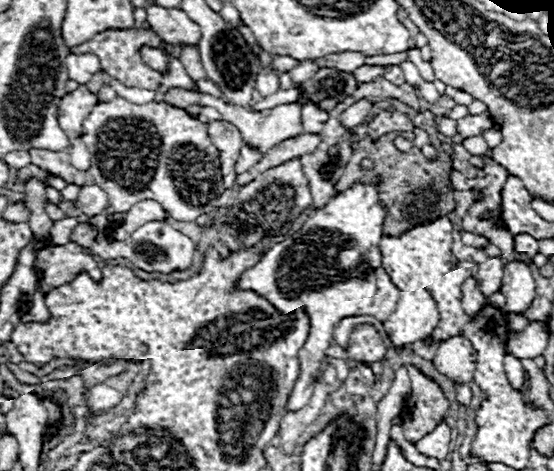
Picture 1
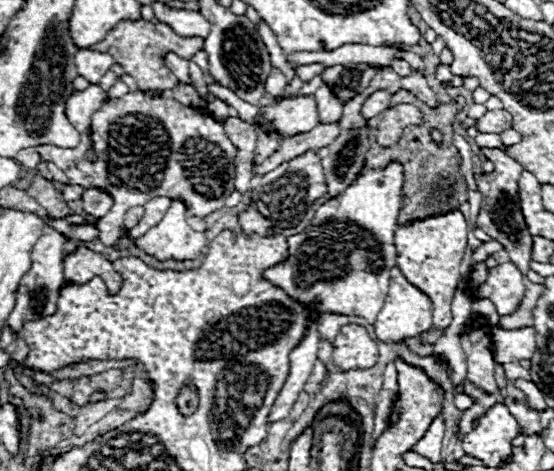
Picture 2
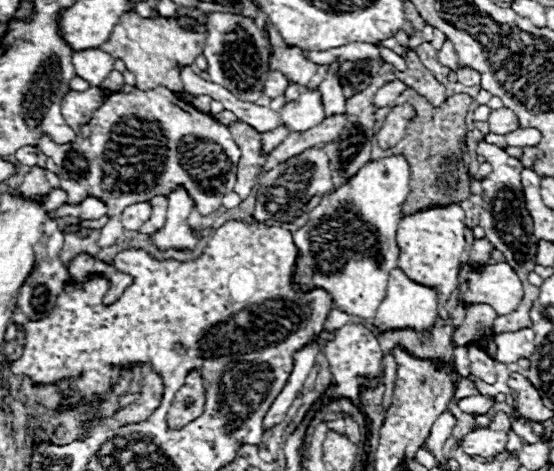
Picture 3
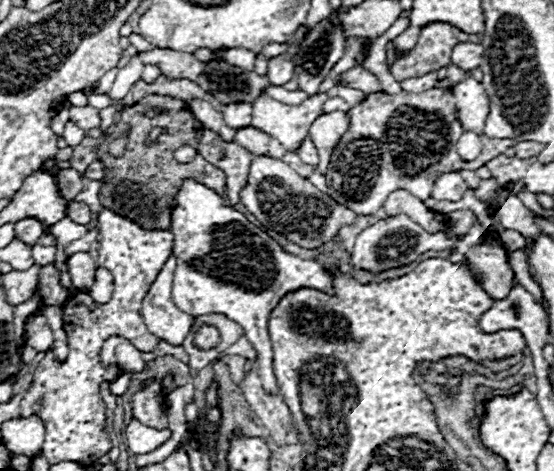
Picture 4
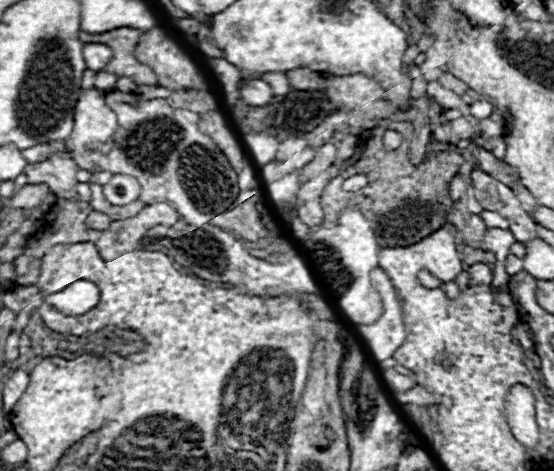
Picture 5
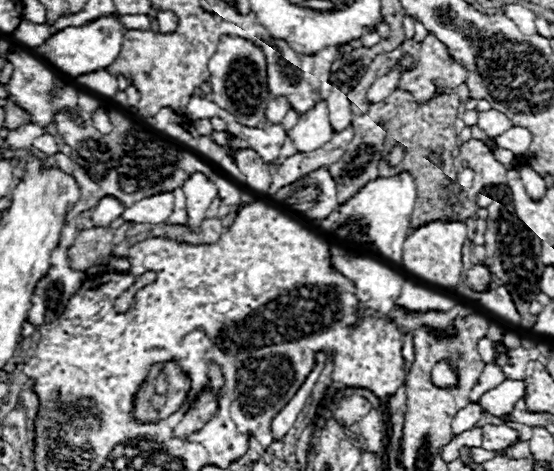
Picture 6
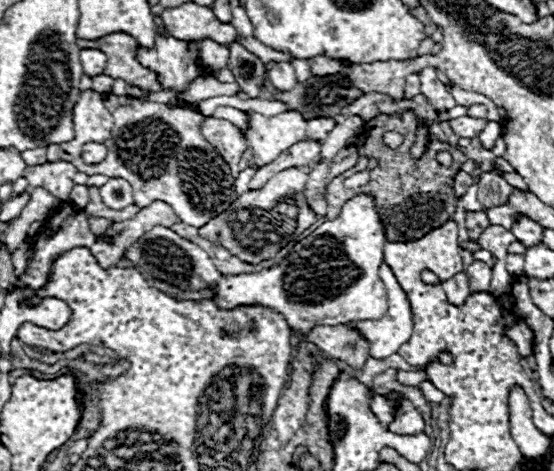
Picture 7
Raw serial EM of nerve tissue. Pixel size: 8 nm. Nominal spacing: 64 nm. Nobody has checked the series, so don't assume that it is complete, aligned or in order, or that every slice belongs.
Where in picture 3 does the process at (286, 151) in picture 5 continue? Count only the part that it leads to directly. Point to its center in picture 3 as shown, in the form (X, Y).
(334, 102)

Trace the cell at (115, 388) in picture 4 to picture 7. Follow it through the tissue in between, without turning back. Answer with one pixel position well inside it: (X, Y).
(428, 390)

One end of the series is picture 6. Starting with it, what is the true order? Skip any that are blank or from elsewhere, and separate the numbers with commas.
6, 3, 2, 1, 4, 7, 5

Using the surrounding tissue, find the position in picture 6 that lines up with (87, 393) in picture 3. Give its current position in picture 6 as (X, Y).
(101, 393)

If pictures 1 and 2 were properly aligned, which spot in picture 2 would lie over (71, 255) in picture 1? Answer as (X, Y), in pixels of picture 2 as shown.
(83, 252)

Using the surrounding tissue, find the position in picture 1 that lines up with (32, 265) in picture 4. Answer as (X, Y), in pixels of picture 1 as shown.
(540, 270)

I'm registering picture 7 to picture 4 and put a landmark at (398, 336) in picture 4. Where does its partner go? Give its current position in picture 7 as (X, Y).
(162, 344)

